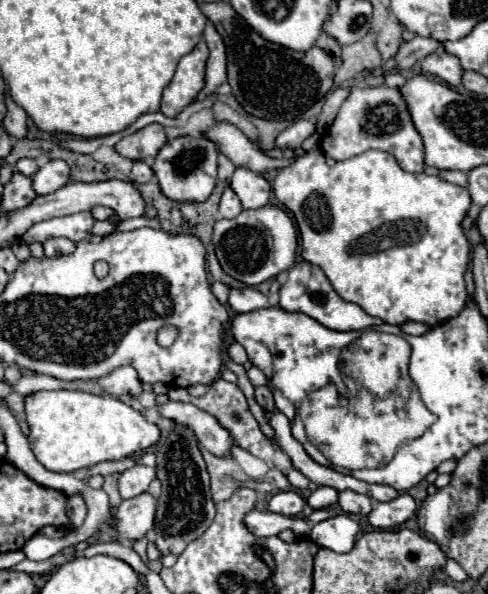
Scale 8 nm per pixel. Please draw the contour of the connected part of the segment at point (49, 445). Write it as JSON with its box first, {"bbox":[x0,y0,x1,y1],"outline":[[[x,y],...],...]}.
{"bbox":[26,389,160,473],"outline":[[[68,389],[36,391],[28,395],[26,423],[30,427],[28,443],[32,453],[48,471],[54,473],[70,473],[102,461],[118,461],[138,455],[152,447],[160,437],[160,429],[124,401],[110,395],[92,395]]]}

